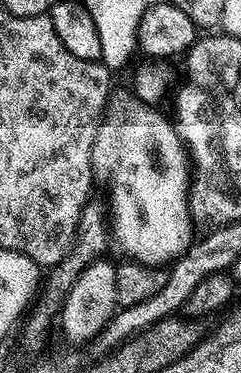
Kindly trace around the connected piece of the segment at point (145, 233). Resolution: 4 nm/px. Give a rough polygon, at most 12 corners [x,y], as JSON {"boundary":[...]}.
{"boundary":[[115,96],[94,135],[112,241],[166,267],[195,240],[175,122]]}

